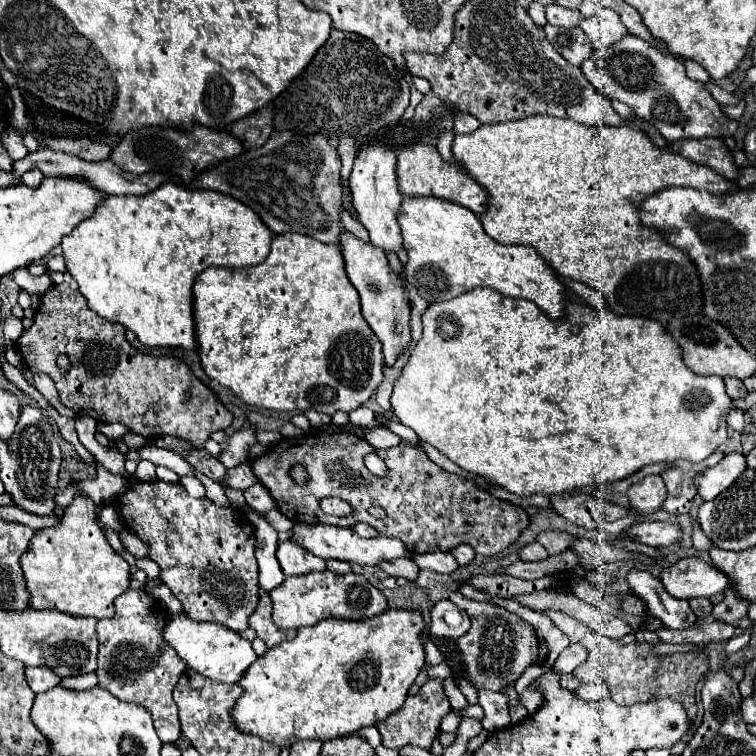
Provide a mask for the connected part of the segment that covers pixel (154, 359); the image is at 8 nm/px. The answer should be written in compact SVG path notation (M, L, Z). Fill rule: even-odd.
M64 272L62 284L52 284L40 298L34 324L16 342L22 358L34 372L52 376L60 400L78 416L88 414L104 424L120 422L132 432L150 436L178 436L194 448L202 448L212 432L232 424L232 414L218 396L208 390L190 368L168 356L148 356L126 340L126 328L108 322L88 310L76 280ZM58 354L68 354L72 370L64 374L56 366Z

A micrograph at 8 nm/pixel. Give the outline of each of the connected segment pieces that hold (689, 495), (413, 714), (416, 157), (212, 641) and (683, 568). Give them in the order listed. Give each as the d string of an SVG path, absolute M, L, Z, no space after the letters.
M716 450L702 462L678 460L678 462L674 462L674 470L662 472L662 478L664 478L666 488L668 488L668 496L662 504L662 510L668 514L674 514L674 516L688 514L688 510L692 506L690 502L696 496L696 488L690 484L692 478L696 474L700 474L704 468L718 464L722 458L724 458L724 452Z
M430 678L416 696L408 696L404 706L400 710L396 710L396 714L390 714L384 722L380 722L376 728L382 734L382 744L386 748L400 748L404 744L412 744L412 746L420 746L420 748L430 748L436 732L440 728L440 720L442 716L446 716L450 712L450 702L444 694L442 682Z
M414 144L404 148L398 156L396 176L398 176L400 192L404 196L438 196L438 198L452 200L456 204L466 206L476 216L482 216L484 210L488 208L488 194L484 192L484 188L476 180L466 176L462 170L458 170L454 164L444 162L434 146Z
M186 614L172 616L172 620L168 620L164 638L176 650L176 654L188 664L188 668L216 682L224 682L224 684L240 682L240 678L244 676L244 670L248 670L248 666L256 662L256 652L252 650L252 644L240 638L238 632L216 622L196 622Z
M682 558L674 566L660 570L660 582L674 598L700 598L714 596L732 588L730 578L702 558Z

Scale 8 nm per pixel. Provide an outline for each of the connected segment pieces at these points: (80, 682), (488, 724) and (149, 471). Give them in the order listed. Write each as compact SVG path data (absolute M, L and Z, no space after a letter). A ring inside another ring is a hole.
M95 672L73 677L66 677L63 678L62 682L60 683L60 686L64 688L80 691L88 690L96 685L98 685L98 679Z
M478 690L478 704L484 708L482 726L488 732L496 732L511 724L509 698L503 693L492 690Z
M141 460L135 471L135 476L144 482L155 479L155 465L147 460Z

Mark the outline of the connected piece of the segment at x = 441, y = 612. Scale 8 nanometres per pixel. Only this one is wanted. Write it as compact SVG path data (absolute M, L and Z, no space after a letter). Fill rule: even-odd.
M440 600L432 608L430 618L430 632L432 636L446 636L446 638L460 638L468 630L468 614L454 606L450 600Z

